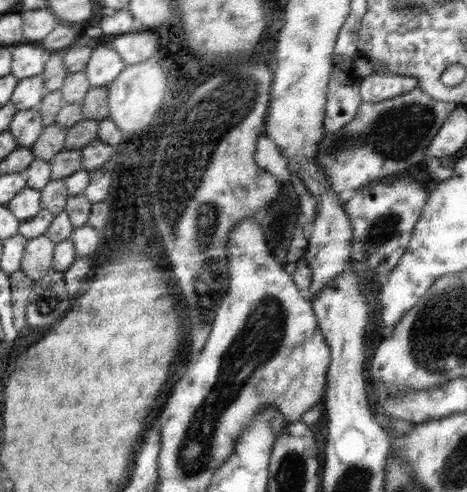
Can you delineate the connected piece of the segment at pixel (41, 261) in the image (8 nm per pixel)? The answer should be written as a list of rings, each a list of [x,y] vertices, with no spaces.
[[[45,235],[27,239],[20,269],[34,281],[43,278],[49,271],[53,270],[55,245]]]

